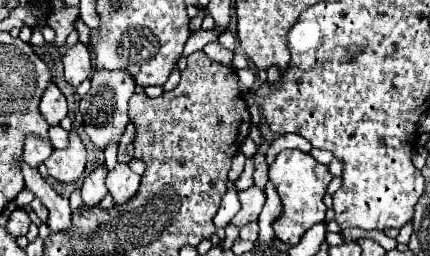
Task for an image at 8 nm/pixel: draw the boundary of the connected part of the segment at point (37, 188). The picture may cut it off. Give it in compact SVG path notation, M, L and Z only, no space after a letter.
M23 158L19 160L23 178L25 178L25 188L31 190L47 208L49 208L49 228L51 232L61 232L61 230L69 230L71 226L71 208L69 208L69 200L59 196L39 174L37 168L31 168L23 162Z

